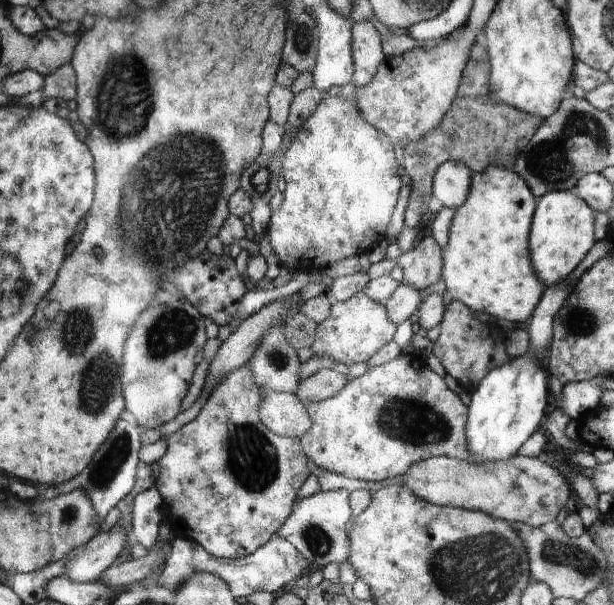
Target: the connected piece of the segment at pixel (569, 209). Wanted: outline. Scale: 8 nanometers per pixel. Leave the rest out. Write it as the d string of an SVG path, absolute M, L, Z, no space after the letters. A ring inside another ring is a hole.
M571 189L548 192L541 198L538 215L533 215L534 269L548 288L566 280L597 242L594 225L596 212Z

